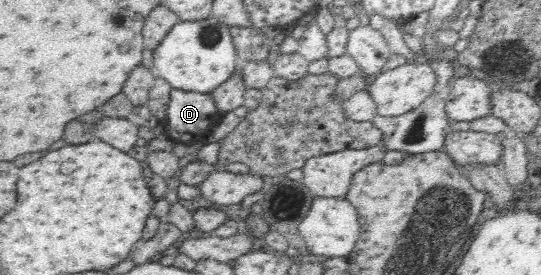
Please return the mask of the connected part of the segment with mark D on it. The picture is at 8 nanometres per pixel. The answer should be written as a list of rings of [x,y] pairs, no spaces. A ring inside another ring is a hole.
[[[172,89],[164,133],[174,142],[189,143],[216,124],[218,111],[209,94]]]

